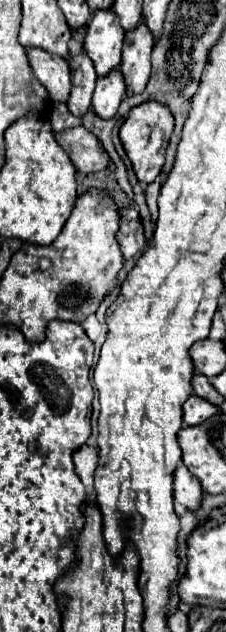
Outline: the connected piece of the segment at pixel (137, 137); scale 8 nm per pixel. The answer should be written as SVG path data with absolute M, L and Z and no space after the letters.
M143 102L143 104L131 108L127 120L123 122L123 126L119 130L119 138L123 142L123 148L129 156L141 184L151 184L159 176L163 162L165 162L165 138L171 136L173 126L175 126L173 114L169 112L167 106L163 106L159 102Z

